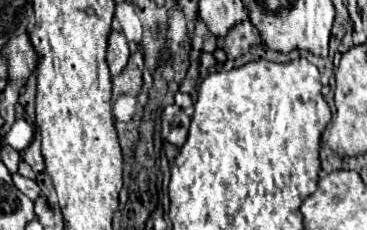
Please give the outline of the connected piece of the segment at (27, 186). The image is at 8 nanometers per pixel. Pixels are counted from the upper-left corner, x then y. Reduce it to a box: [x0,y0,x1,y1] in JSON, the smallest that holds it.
[16,176,40,200]

